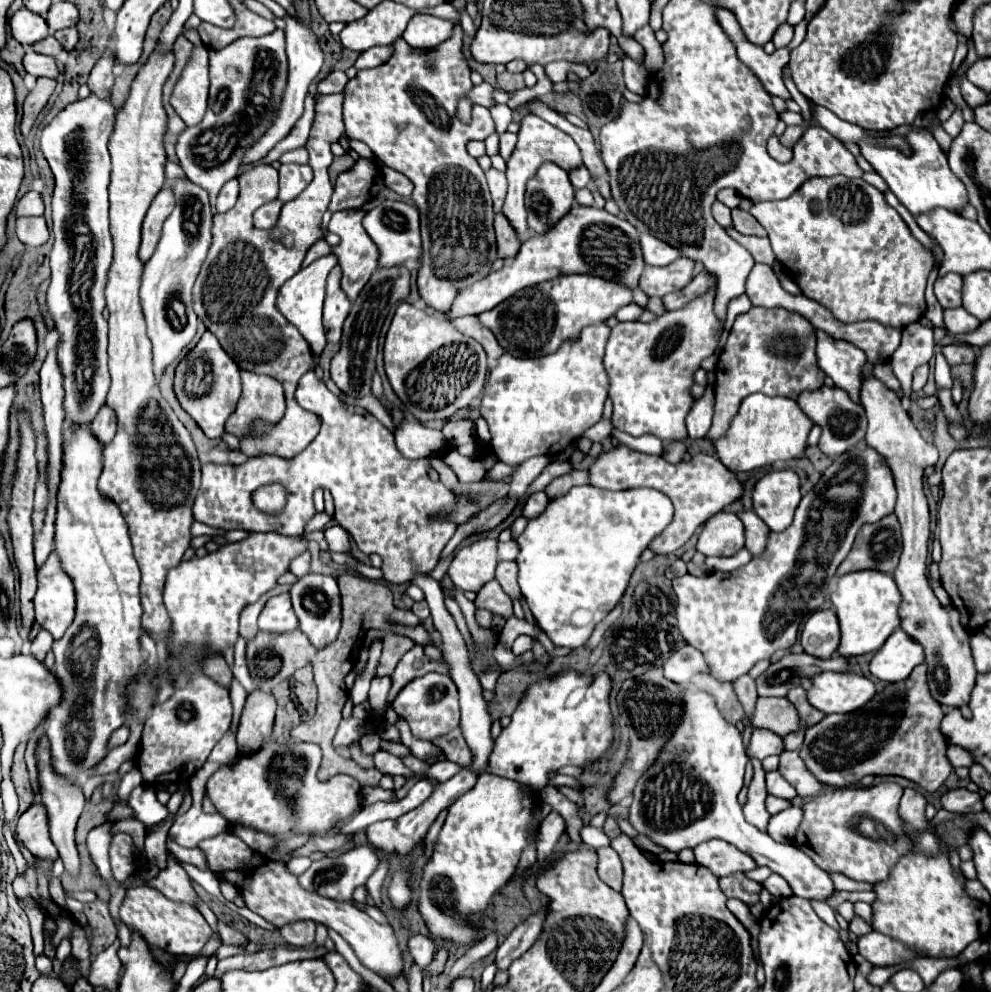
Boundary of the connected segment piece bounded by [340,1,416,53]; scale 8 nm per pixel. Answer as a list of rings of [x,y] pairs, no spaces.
[[[382,1],[362,19],[346,23],[340,33],[342,45],[352,51],[366,51],[376,45],[390,45],[396,37],[400,37],[416,11],[406,9],[394,1]]]

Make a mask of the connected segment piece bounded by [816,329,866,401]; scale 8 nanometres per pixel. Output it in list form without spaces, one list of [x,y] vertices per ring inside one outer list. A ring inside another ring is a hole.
[[[816,329],[816,357],[820,369],[834,379],[836,387],[848,391],[848,395],[854,401],[858,399],[860,385],[862,385],[862,367],[866,361],[866,355],[862,349],[856,349],[856,345],[848,341],[838,341],[836,337],[824,333],[822,329]]]

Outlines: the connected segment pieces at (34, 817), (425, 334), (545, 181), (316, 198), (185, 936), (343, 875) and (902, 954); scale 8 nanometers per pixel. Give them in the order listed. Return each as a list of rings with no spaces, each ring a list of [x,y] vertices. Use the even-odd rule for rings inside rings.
[[[32,803],[32,807],[20,815],[16,833],[20,841],[30,849],[32,855],[40,859],[50,859],[50,861],[58,857],[56,847],[52,845],[52,839],[48,833],[48,813],[42,803]]]
[[[400,303],[394,313],[384,343],[383,360],[392,389],[406,411],[422,423],[450,417],[454,411],[470,405],[482,393],[488,373],[486,353],[478,341],[410,303]]]
[[[544,163],[538,175],[528,181],[526,187],[528,229],[544,235],[544,231],[556,225],[574,203],[574,187],[568,179],[568,173],[558,165]]]
[[[336,93],[320,95],[316,99],[316,117],[306,143],[306,149],[310,153],[310,167],[314,169],[314,179],[296,199],[292,199],[290,205],[282,205],[278,225],[272,227],[270,231],[252,227],[252,213],[278,197],[276,169],[272,165],[258,163],[244,171],[242,175],[238,175],[240,183],[238,201],[230,211],[214,215],[212,227],[214,241],[202,265],[202,271],[194,283],[192,295],[196,315],[204,321],[208,331],[212,331],[218,337],[220,345],[238,363],[238,367],[246,369],[240,373],[242,395],[236,407],[236,413],[240,413],[240,417],[228,417],[226,431],[234,433],[236,437],[242,437],[248,431],[250,421],[258,419],[244,417],[244,413],[280,413],[280,417],[284,415],[276,425],[272,425],[272,429],[264,429],[264,433],[256,433],[256,437],[252,439],[248,437],[240,439],[240,451],[246,453],[248,457],[258,453],[294,457],[320,431],[318,415],[302,409],[294,397],[300,377],[317,367],[314,363],[314,353],[308,341],[300,335],[300,331],[290,321],[286,321],[286,317],[278,311],[276,297],[280,285],[300,271],[308,247],[320,239],[322,215],[328,209],[332,197],[332,183],[326,171],[328,165],[332,163],[330,143],[338,141],[340,135],[344,133],[342,97],[344,97],[342,93]]]
[[[134,887],[130,889],[130,893],[126,893],[120,907],[120,919],[128,927],[138,931],[148,941],[150,947],[160,947],[174,955],[198,953],[206,945],[208,937],[212,937],[212,931],[206,919],[200,915],[200,911],[192,909],[186,903],[170,901],[160,891],[150,887]]]
[[[362,845],[362,847],[354,847],[346,853],[342,853],[340,857],[324,857],[320,861],[314,861],[310,865],[310,869],[306,869],[306,873],[302,873],[298,877],[298,883],[306,889],[306,891],[316,891],[322,897],[330,897],[336,901],[350,901],[352,899],[352,891],[360,885],[364,885],[368,881],[368,877],[374,873],[374,869],[378,867],[378,855],[376,849],[370,845]]]
[[[870,931],[866,935],[856,937],[856,945],[858,945],[858,953],[876,967],[888,967],[904,959],[916,957],[916,953],[912,953],[908,947],[878,931]]]

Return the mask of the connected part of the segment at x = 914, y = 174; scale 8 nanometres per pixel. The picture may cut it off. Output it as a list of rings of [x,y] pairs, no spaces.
[[[914,131],[908,133],[908,141],[912,147],[912,155],[902,155],[898,149],[878,147],[868,141],[860,141],[860,151],[866,157],[866,161],[872,163],[876,173],[888,183],[890,191],[900,199],[900,203],[912,213],[928,213],[932,209],[944,207],[952,213],[962,213],[962,209],[968,205],[968,191],[964,189],[964,183],[950,171],[948,161],[932,133],[926,131]]]

